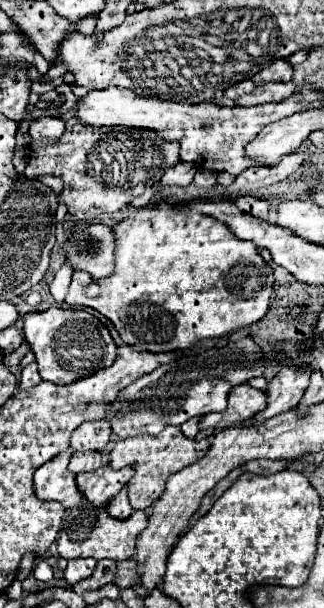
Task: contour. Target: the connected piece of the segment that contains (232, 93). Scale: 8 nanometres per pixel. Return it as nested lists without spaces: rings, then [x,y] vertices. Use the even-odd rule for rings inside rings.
[[[248,79],[248,81],[242,81],[242,83],[226,89],[224,95],[226,95],[228,99],[238,99],[238,97],[242,97],[242,95],[246,95],[246,93],[250,93],[250,91],[254,91],[254,89],[256,89],[256,85]]]

